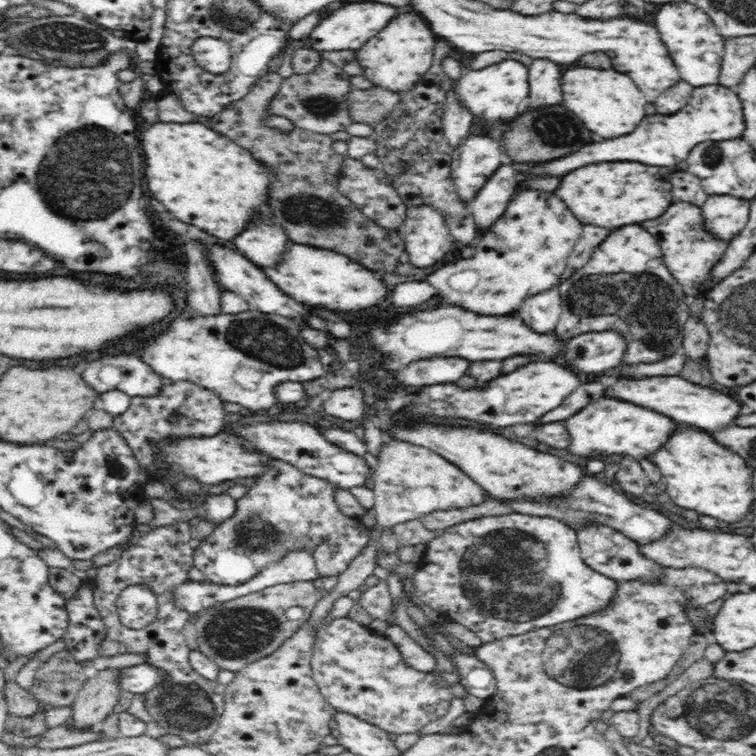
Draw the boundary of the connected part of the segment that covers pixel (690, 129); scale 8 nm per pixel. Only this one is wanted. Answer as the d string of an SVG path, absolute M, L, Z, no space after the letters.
M721 84L712 86L694 87L696 90L690 95L690 102L678 114L674 116L646 116L638 128L622 138L612 138L606 142L594 142L584 146L580 152L558 158L554 162L534 166L536 174L556 174L562 176L570 170L576 170L586 164L596 162L614 162L614 160L630 160L630 162L642 162L650 166L676 166L690 154L690 146L702 143L702 140L736 140L741 138L745 131L742 103L739 96L734 94L732 88L726 88Z

